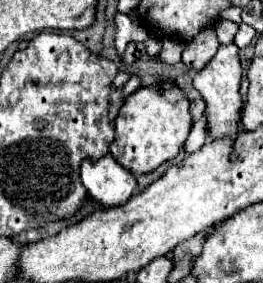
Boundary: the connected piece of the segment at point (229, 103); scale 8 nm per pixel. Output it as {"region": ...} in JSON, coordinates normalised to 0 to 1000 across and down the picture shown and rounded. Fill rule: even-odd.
{"region":[[[890,152],[837,159],[829,187],[798,208],[798,223],[745,258],[738,307],[760,322],[768,350],[783,357],[783,435],[791,435],[791,484],[821,491],[890,491],[913,463],[913,392],[920,392],[920,343],[913,343],[913,279],[920,237],[905,208],[905,166]]]}

